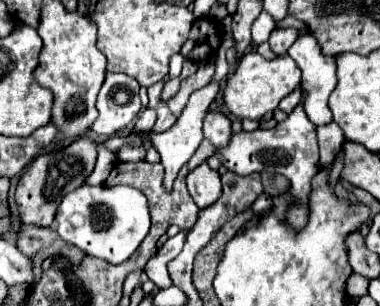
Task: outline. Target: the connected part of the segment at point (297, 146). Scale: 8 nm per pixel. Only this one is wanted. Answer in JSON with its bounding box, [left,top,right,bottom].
[220,90,318,230]

